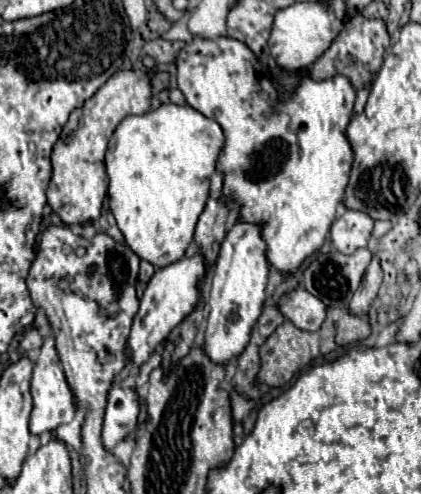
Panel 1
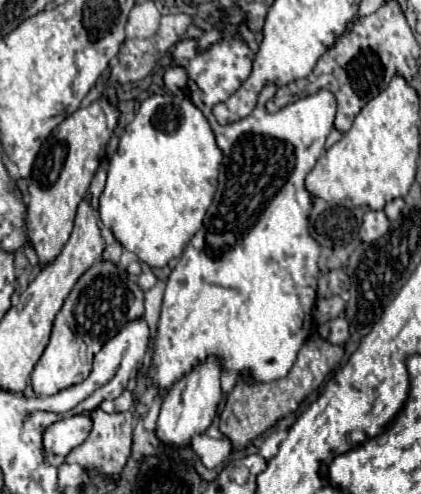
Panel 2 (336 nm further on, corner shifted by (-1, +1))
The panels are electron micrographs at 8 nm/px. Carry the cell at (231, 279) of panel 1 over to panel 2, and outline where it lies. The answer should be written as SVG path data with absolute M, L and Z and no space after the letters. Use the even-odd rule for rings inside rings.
M207 358L201 366L191 370L169 390L169 394L163 400L163 406L157 418L157 428L155 428L155 434L161 444L171 448L181 448L181 446L187 446L195 434L203 434L209 428L209 424L215 418L217 404L221 400L221 386L219 386L221 374L223 370L217 358Z

